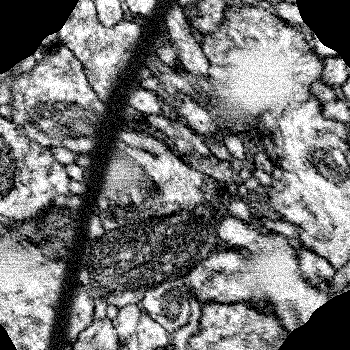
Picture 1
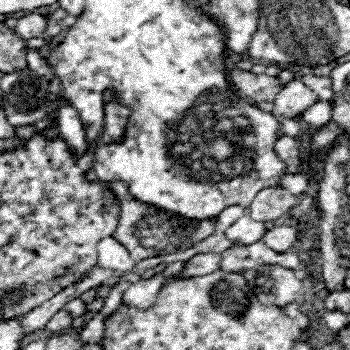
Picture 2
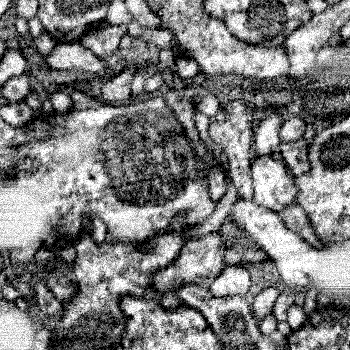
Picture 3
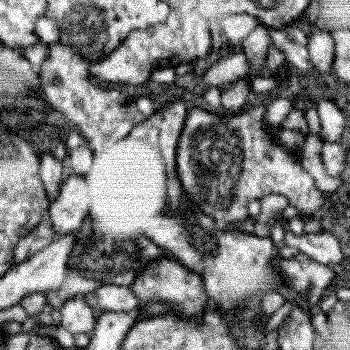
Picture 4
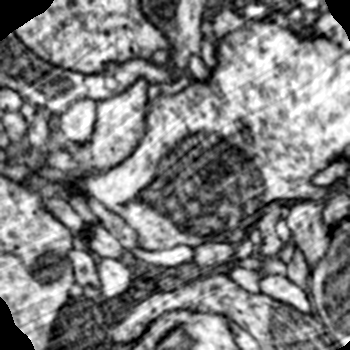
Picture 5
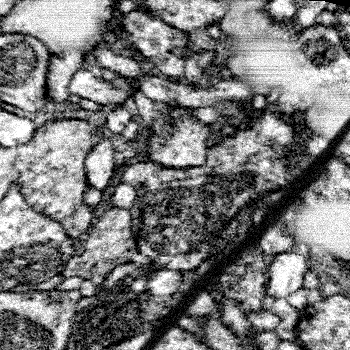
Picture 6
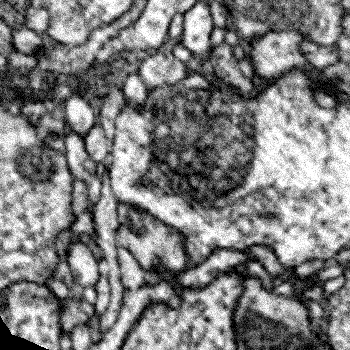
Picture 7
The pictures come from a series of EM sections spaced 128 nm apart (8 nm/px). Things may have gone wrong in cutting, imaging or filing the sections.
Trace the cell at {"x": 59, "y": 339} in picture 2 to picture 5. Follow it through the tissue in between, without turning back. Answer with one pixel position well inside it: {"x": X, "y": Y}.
{"x": 14, "y": 121}

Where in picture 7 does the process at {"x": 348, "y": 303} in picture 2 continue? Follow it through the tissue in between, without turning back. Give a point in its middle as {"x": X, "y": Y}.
{"x": 16, "y": 60}

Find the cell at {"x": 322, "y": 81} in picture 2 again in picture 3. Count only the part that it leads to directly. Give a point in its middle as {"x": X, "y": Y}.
{"x": 103, "y": 42}

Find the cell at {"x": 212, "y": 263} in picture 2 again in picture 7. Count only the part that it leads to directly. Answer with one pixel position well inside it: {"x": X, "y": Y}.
{"x": 79, "y": 202}

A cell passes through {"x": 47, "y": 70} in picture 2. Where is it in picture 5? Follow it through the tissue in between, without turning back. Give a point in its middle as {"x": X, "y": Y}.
{"x": 225, "y": 20}

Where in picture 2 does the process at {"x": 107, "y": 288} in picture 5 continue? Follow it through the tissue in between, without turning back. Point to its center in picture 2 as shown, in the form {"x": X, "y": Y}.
{"x": 280, "y": 238}

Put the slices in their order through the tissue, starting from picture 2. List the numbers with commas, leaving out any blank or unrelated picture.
2, 7, 5, 3, 4, 6, 1

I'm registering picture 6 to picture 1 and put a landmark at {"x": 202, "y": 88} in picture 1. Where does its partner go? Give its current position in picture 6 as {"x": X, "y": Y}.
{"x": 158, "y": 90}

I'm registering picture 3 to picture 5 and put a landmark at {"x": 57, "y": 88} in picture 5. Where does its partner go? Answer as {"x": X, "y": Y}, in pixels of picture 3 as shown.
{"x": 230, "y": 315}

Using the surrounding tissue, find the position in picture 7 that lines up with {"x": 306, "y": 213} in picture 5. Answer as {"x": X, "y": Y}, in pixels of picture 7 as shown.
{"x": 266, "y": 65}

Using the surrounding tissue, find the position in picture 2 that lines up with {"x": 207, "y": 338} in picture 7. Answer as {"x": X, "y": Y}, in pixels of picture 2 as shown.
{"x": 12, "y": 195}

